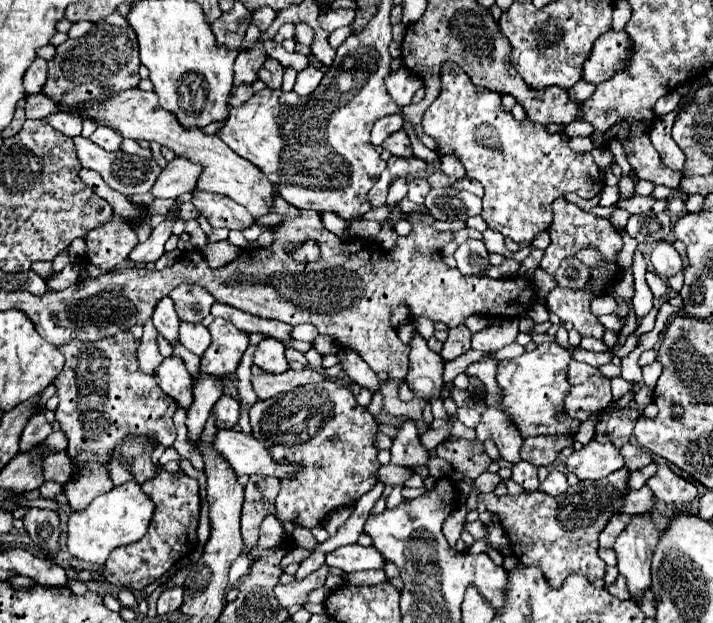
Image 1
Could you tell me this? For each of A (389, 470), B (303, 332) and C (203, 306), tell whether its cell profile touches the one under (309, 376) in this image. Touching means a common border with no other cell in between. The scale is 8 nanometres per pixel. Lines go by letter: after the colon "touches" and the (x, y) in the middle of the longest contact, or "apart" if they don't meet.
A: apart
B: apart
C: apart

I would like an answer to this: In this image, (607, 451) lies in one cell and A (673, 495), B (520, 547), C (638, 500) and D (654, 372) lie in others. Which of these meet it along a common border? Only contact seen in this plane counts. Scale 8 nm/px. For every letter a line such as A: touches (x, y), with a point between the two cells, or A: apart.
A: apart
B: touches (603, 477)
C: apart
D: apart

